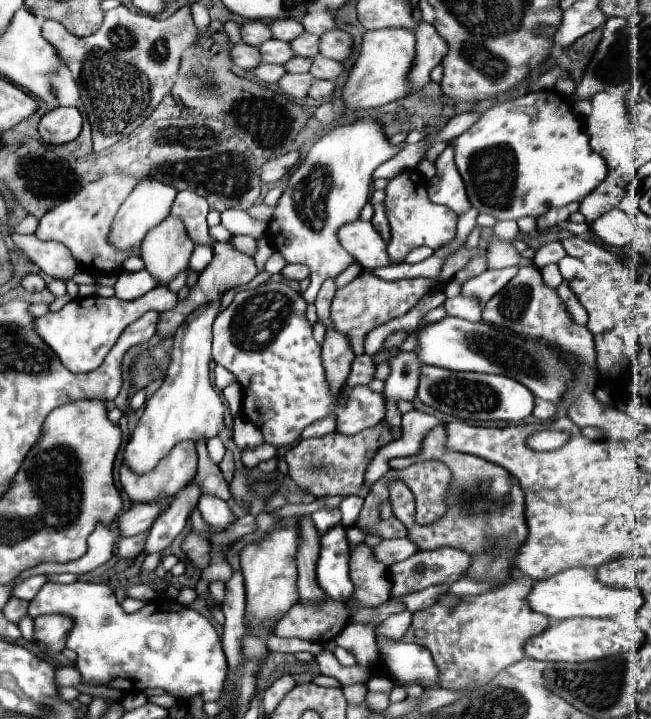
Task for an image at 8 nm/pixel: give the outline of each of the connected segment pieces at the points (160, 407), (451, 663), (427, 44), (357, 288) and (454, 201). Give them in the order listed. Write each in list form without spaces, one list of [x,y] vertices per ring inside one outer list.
[[[214,300],[212,304],[202,304],[180,328],[174,332],[174,348],[172,358],[166,370],[166,378],[162,386],[154,392],[154,396],[146,402],[144,414],[126,446],[124,460],[136,472],[152,470],[160,458],[164,458],[174,444],[182,440],[198,440],[212,438],[224,424],[224,402],[218,392],[210,384],[208,364],[212,360],[212,324],[220,314],[222,300]]]
[[[518,576],[504,586],[498,586],[490,592],[476,594],[476,596],[442,594],[432,608],[418,610],[412,614],[410,630],[400,640],[416,642],[420,646],[426,646],[432,652],[432,658],[436,660],[436,666],[440,668],[440,688],[472,692],[474,688],[488,684],[488,680],[494,680],[494,676],[500,670],[522,660],[524,658],[522,648],[524,648],[526,640],[548,628],[550,620],[544,614],[530,610],[526,604],[526,596],[528,596],[530,588],[532,588],[532,578]]]
[[[418,22],[418,26],[414,28],[416,34],[416,56],[412,60],[412,68],[408,74],[408,82],[410,82],[410,92],[408,94],[416,94],[420,92],[426,84],[430,84],[430,70],[434,66],[438,66],[444,58],[444,54],[448,52],[446,42],[438,36],[436,28],[428,22]]]
[[[362,272],[350,284],[346,284],[344,288],[340,288],[336,292],[336,296],[332,300],[330,316],[332,316],[334,326],[340,332],[346,332],[350,336],[352,350],[356,354],[364,354],[364,340],[366,340],[368,332],[372,332],[374,328],[386,324],[392,318],[404,316],[432,288],[434,288],[434,282],[428,280],[428,278],[410,278],[410,280],[388,282],[388,280],[382,280],[374,274]]]
[[[446,148],[436,158],[436,176],[430,180],[428,198],[434,204],[448,206],[456,214],[462,214],[462,212],[466,212],[470,208],[464,182],[460,180],[460,174],[456,172],[452,148]]]

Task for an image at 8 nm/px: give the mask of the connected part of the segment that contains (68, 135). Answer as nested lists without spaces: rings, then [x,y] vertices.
[[[58,106],[46,112],[40,120],[38,132],[48,144],[64,144],[74,140],[82,130],[82,116],[76,108]]]

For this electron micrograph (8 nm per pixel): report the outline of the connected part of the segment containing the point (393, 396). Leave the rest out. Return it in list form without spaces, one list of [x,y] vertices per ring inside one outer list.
[[[400,352],[394,358],[390,358],[390,376],[386,380],[384,396],[386,400],[414,400],[416,388],[418,388],[418,376],[420,376],[422,362],[416,358],[414,352]]]

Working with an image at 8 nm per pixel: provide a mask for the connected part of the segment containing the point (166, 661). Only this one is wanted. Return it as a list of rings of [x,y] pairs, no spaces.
[[[48,582],[30,602],[28,614],[66,614],[74,626],[66,648],[78,654],[76,668],[84,684],[104,684],[122,692],[142,692],[144,688],[162,688],[178,702],[202,698],[216,702],[226,680],[228,664],[220,636],[210,620],[192,608],[180,606],[172,598],[160,598],[144,604],[142,610],[126,614],[116,602],[114,592],[104,584]]]

